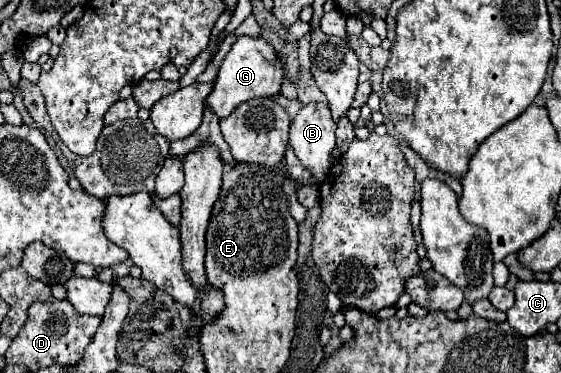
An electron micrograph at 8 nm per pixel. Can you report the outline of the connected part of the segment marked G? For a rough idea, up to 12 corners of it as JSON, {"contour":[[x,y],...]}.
{"contour":[[240,36],[206,96],[222,120],[280,92],[284,66],[264,38]]}

